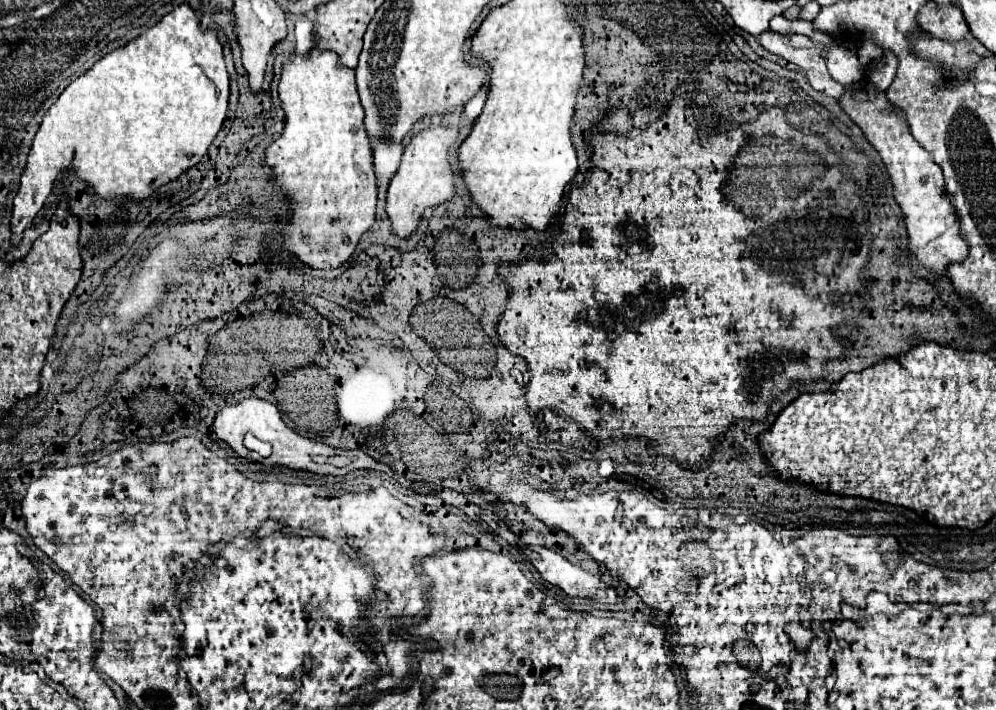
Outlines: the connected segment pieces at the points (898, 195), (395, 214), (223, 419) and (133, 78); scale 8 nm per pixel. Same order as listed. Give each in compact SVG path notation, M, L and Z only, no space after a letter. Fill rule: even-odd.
M868 81L846 85L846 95L840 99L842 109L848 117L864 131L866 139L880 153L886 171L892 179L894 199L902 209L906 231L908 231L908 249L918 261L936 275L946 275L950 263L962 263L968 257L968 243L960 233L960 217L946 195L942 169L934 163L930 153L924 147L918 147L918 141L910 135L906 127L906 115L886 115L882 107L892 107L886 95L878 95Z
M440 123L436 127L428 127L422 133L418 133L404 147L400 167L390 181L386 197L386 213L392 221L392 233L396 237L408 239L416 231L426 209L438 207L454 197L456 189L454 189L454 173L448 163L448 149L458 137L458 129L460 129L458 125L446 127L444 123Z
M256 397L244 399L242 403L232 405L232 407L224 407L224 409L216 415L216 419L214 419L214 433L216 433L222 441L226 441L240 457L244 457L246 461L262 463L264 467L274 467L274 465L282 467L282 465L284 465L284 467L288 467L288 469L310 471L310 473L318 473L318 475L346 475L346 473L350 473L350 471L354 471L354 469L370 469L370 471L388 473L388 467L386 467L386 465L380 465L378 461L374 461L372 457L368 457L366 453L362 453L360 449L358 449L358 451L332 449L332 447L328 447L328 445L324 445L324 443L318 443L318 441L310 441L310 439L306 439L306 437L300 437L298 433L294 433L292 429L288 429L288 427L284 425L284 421L282 421L280 411L276 409L276 405L272 405L272 403L264 401L264 399L256 399ZM248 431L254 431L254 433L258 433L258 437L260 437L262 441L270 441L270 443L272 443L272 455L270 455L268 459L262 459L260 455L248 451L248 449L242 445L244 435L246 435ZM352 453L358 453L358 455L354 455L354 459L352 459L352 463L350 463L348 467L334 467L334 465L330 465L330 463L316 463L316 461L314 461L316 457L326 457L326 459L328 459L328 457L336 457L336 455L340 455L340 457L352 457Z
M190 5L176 7L144 35L102 57L88 73L72 81L44 115L28 153L18 195L14 197L10 247L14 249L20 245L24 229L32 225L32 219L44 207L52 185L64 169L72 169L74 175L88 185L88 195L142 201L152 197L162 185L178 179L190 167L196 167L208 153L226 119L230 95L228 83L230 77L226 73L222 45L218 43L216 31L202 31Z

